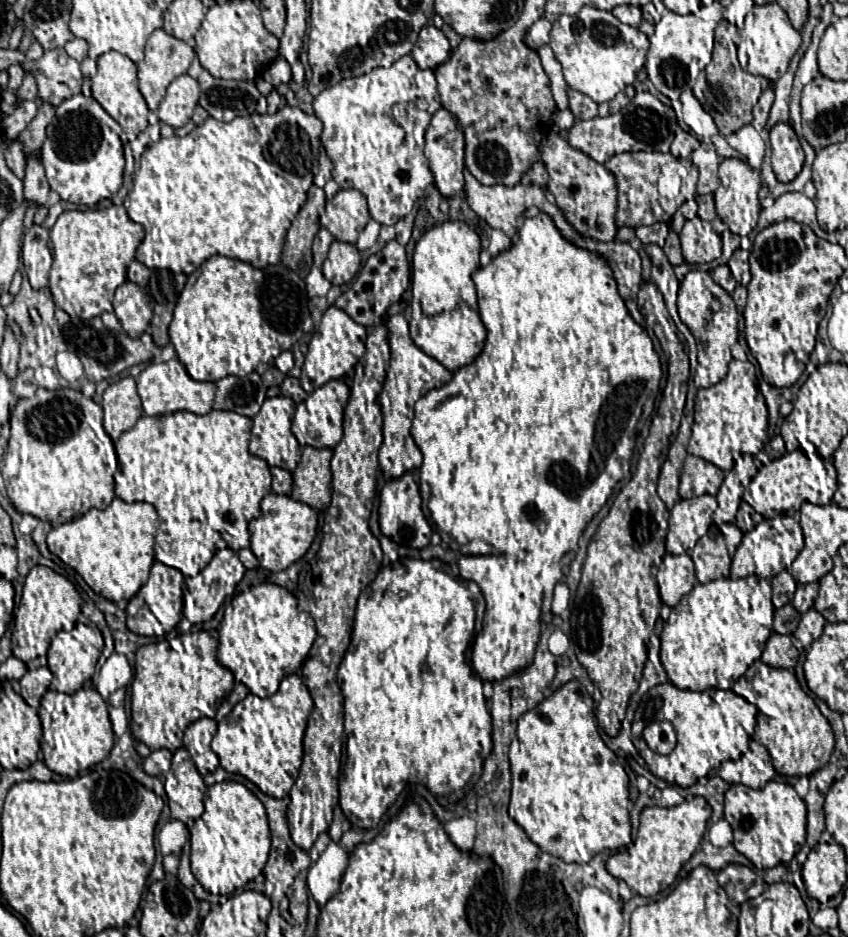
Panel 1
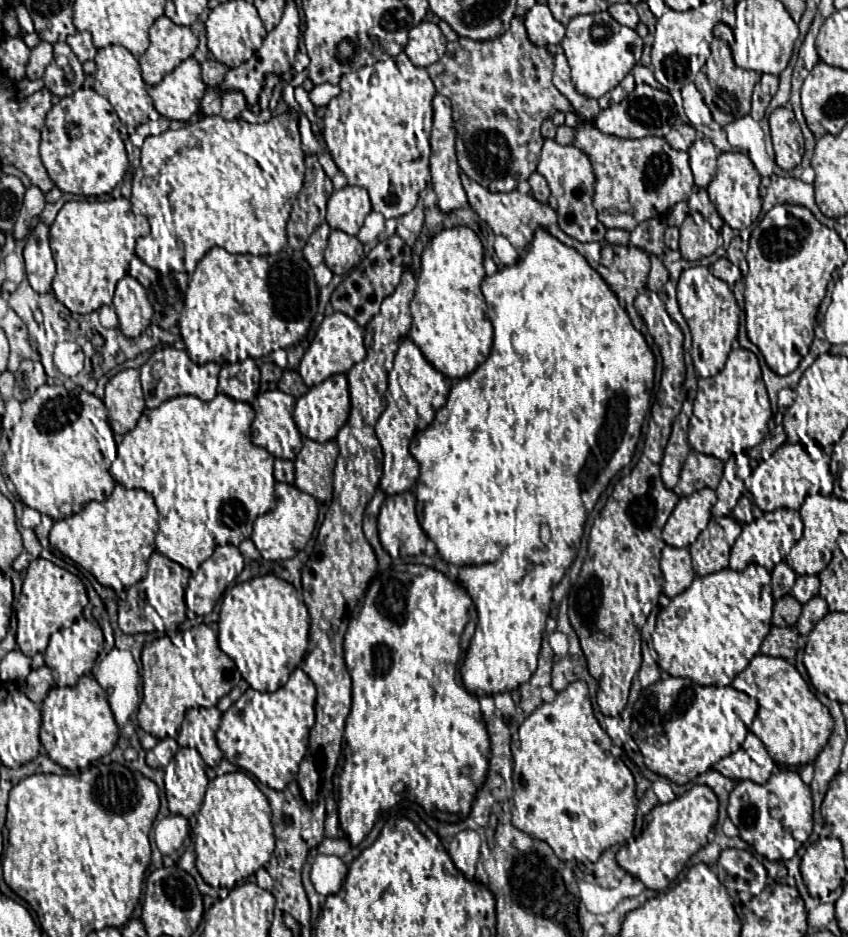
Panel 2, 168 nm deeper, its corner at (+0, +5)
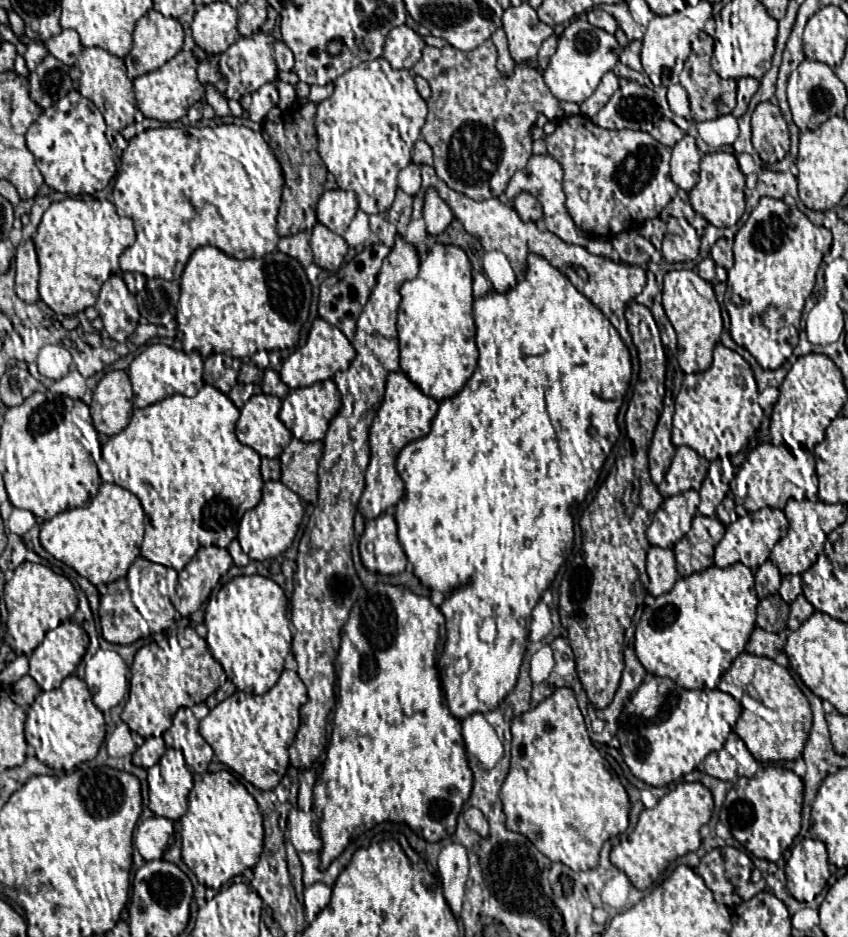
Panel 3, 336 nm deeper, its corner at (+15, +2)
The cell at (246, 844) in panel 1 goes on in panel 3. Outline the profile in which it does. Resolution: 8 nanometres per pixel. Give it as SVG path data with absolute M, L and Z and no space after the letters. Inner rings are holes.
M204 773L188 795L188 811L180 819L182 859L196 873L198 881L210 889L220 889L232 877L254 867L262 853L262 815L254 797L230 773Z

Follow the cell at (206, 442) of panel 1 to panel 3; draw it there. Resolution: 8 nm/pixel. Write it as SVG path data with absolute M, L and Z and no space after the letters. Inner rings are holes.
M204 383L194 397L172 395L144 409L134 409L128 427L112 435L102 447L102 458L96 463L102 479L128 489L144 507L146 535L142 541L142 555L148 561L182 571L198 551L200 539L210 539L210 545L228 547L238 535L242 515L258 505L264 485L260 455L238 441L238 415L236 405L222 391Z

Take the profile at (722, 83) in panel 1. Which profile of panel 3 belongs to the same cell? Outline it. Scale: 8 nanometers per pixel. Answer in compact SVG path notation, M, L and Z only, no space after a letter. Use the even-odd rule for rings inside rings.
M701 32L699 50L694 50L690 55L680 73L680 83L682 87L688 91L688 99L690 99L690 113L694 121L708 121L708 119L716 119L720 115L732 113L732 109L736 107L736 81L734 79L720 79L711 67L711 57L713 54L714 40L706 33Z

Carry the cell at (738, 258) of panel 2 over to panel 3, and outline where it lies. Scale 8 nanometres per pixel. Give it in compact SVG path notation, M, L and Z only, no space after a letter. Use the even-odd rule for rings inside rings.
M720 238L711 248L710 255L714 262L729 270L734 265L734 256L732 250L730 250L729 245L727 244L726 239ZM728 255L731 255L730 257Z

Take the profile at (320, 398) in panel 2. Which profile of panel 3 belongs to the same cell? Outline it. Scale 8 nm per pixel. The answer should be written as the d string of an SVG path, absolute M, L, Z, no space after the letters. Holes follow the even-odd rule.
M328 379L328 381L320 381L310 387L300 387L300 389L294 389L292 393L288 393L288 397L282 401L280 419L292 431L292 435L296 439L320 441L320 439L324 439L328 425L330 425L332 417L338 413L338 409L340 409L340 391L338 391L336 383L332 379Z

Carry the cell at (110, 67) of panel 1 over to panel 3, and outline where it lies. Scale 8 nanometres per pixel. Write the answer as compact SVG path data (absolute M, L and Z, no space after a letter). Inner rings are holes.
M88 47L88 49L82 49L82 53L80 53L78 69L82 71L80 93L86 99L90 99L100 109L100 113L104 115L107 124L106 137L112 145L114 136L124 127L132 125L134 115L136 115L136 97L134 97L132 81L126 77L126 65L120 57L108 53L100 47Z

